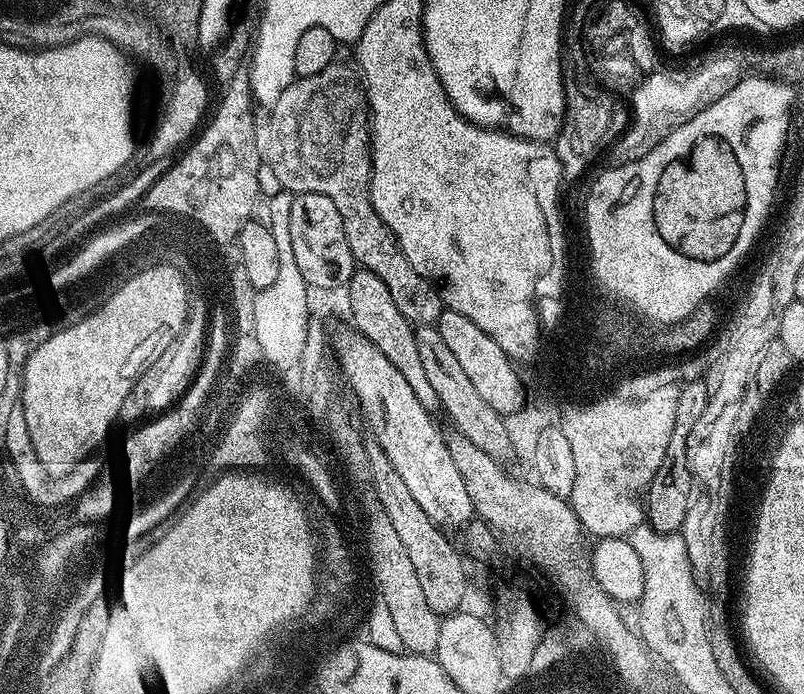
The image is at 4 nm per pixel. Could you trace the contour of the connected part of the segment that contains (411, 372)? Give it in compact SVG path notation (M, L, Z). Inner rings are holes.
M357 267L346 286L347 292L348 312L352 315L353 326L357 328L355 331L373 343L386 356L387 361L406 378L410 390L417 395L418 402L421 402L424 409L431 413L439 411L440 399L430 386L428 375L422 366L422 358L418 355L414 326L404 317L402 310L394 306L394 298L390 298L390 290L386 290L386 282L382 282L378 274Z

